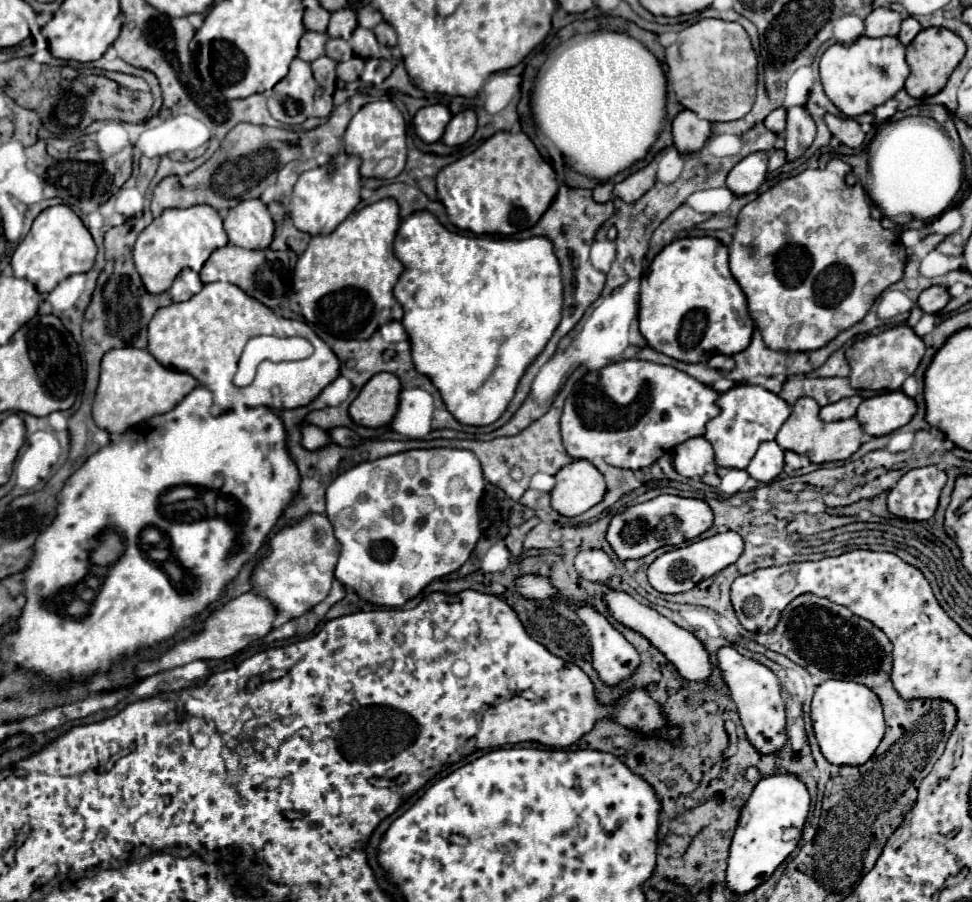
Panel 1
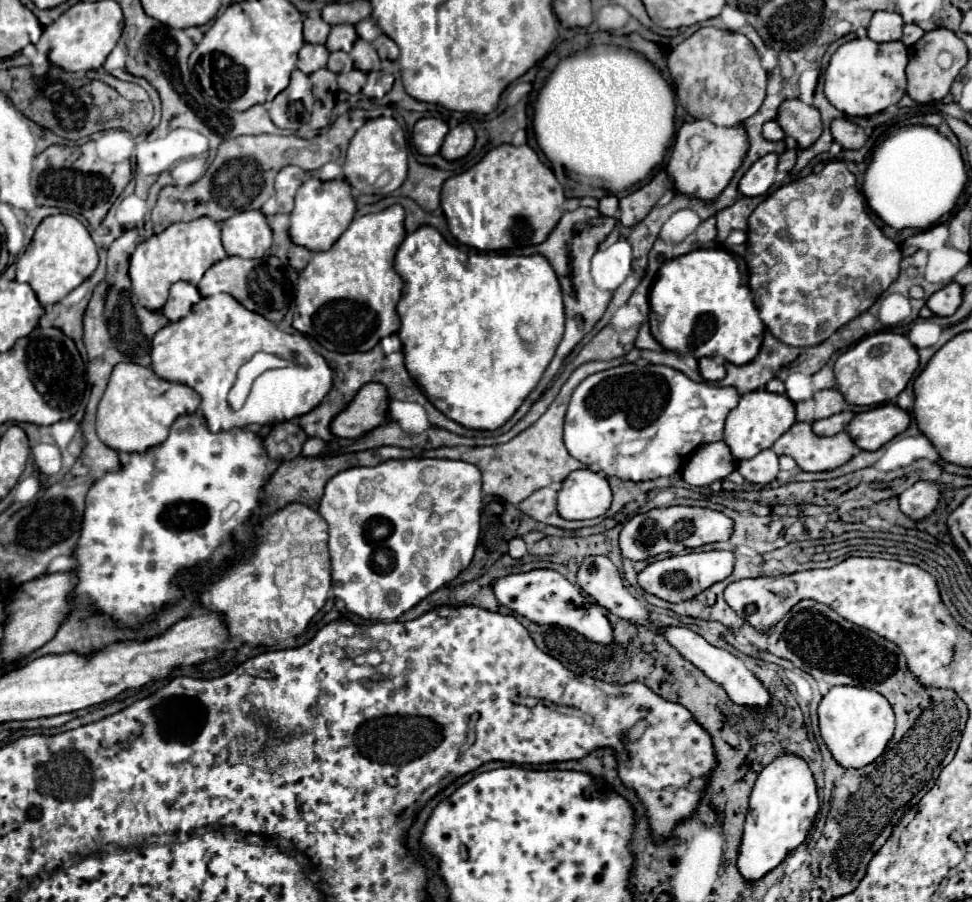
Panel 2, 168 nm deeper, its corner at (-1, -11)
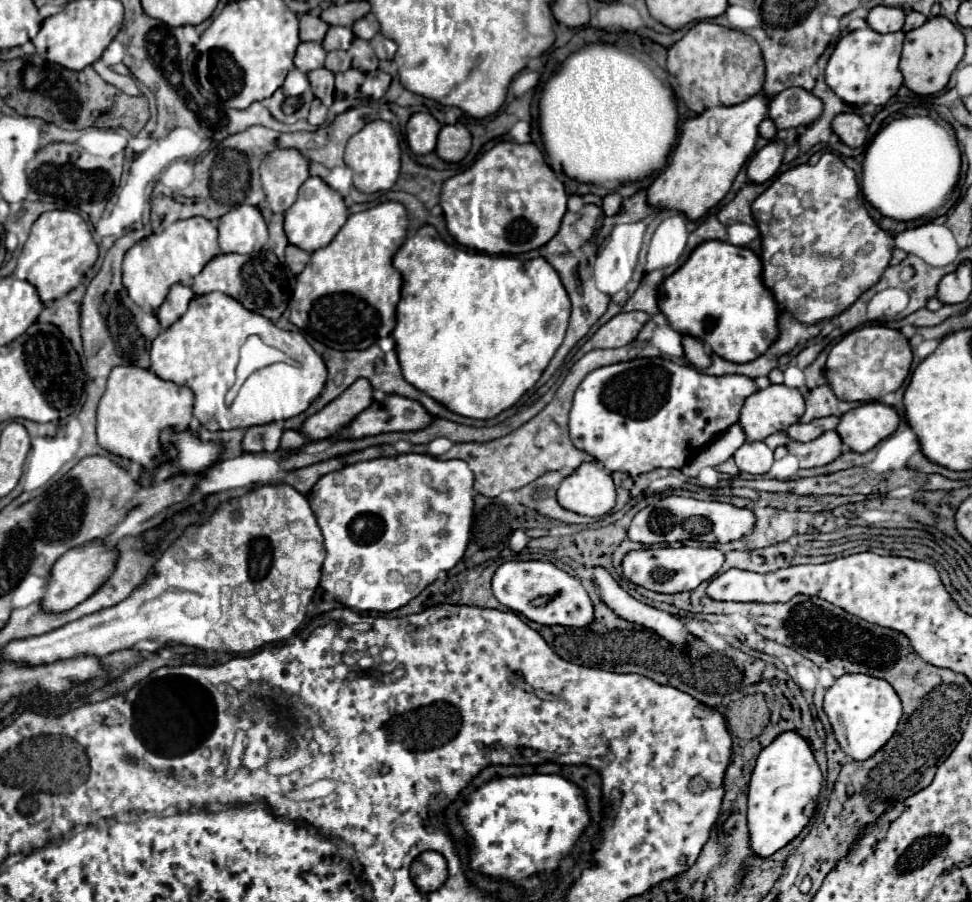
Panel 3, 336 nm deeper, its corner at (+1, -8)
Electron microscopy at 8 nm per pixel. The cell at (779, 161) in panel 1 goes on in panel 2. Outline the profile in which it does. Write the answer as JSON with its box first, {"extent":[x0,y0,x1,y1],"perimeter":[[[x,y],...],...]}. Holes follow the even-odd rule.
{"extent":[777,150,797,172],"perimeter":[[[785,150],[785,152],[779,156],[777,170],[789,172],[789,170],[795,166],[795,160],[797,160],[797,150]]]}

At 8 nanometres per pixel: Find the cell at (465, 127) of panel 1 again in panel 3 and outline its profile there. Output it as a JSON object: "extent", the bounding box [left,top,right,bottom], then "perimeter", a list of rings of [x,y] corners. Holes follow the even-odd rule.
{"extent":[435,123,471,163],"perimeter":[[[463,123],[443,125],[435,153],[447,163],[459,163],[471,149],[471,133]]]}

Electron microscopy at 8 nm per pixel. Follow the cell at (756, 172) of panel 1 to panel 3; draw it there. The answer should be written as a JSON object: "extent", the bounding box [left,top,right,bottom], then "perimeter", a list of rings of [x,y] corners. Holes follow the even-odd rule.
{"extent":[747,139,785,183],"perimeter":[[[781,139],[771,141],[761,151],[757,151],[747,165],[749,181],[751,183],[769,181],[779,171],[779,165],[783,161],[783,153],[785,153],[785,141],[781,141]]]}

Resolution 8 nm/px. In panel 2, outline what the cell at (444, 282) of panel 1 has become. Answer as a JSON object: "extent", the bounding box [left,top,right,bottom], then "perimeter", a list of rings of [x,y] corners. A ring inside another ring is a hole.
{"extent":[395,226,565,430],"perimeter":[[[421,226],[415,232],[407,234],[403,244],[399,246],[397,254],[395,254],[395,270],[397,274],[403,278],[405,286],[403,286],[403,296],[397,304],[397,312],[401,318],[401,328],[399,328],[399,338],[403,342],[403,354],[405,354],[405,366],[407,372],[415,378],[415,382],[419,384],[419,388],[425,392],[425,396],[429,398],[429,402],[441,410],[445,416],[449,416],[451,420],[455,420],[457,424],[471,428],[471,430],[497,430],[501,428],[513,414],[515,410],[521,406],[521,402],[529,396],[529,392],[537,386],[537,382],[541,380],[547,364],[551,362],[563,330],[565,330],[565,314],[563,314],[563,294],[561,294],[561,286],[559,280],[551,268],[551,264],[545,260],[545,256],[541,254],[533,254],[533,256],[511,256],[511,254],[495,254],[495,252],[475,252],[475,250],[461,250],[457,246],[451,246],[433,226]],[[521,324],[529,324],[531,330],[535,332],[535,340],[525,340],[519,334],[519,326]]]}

